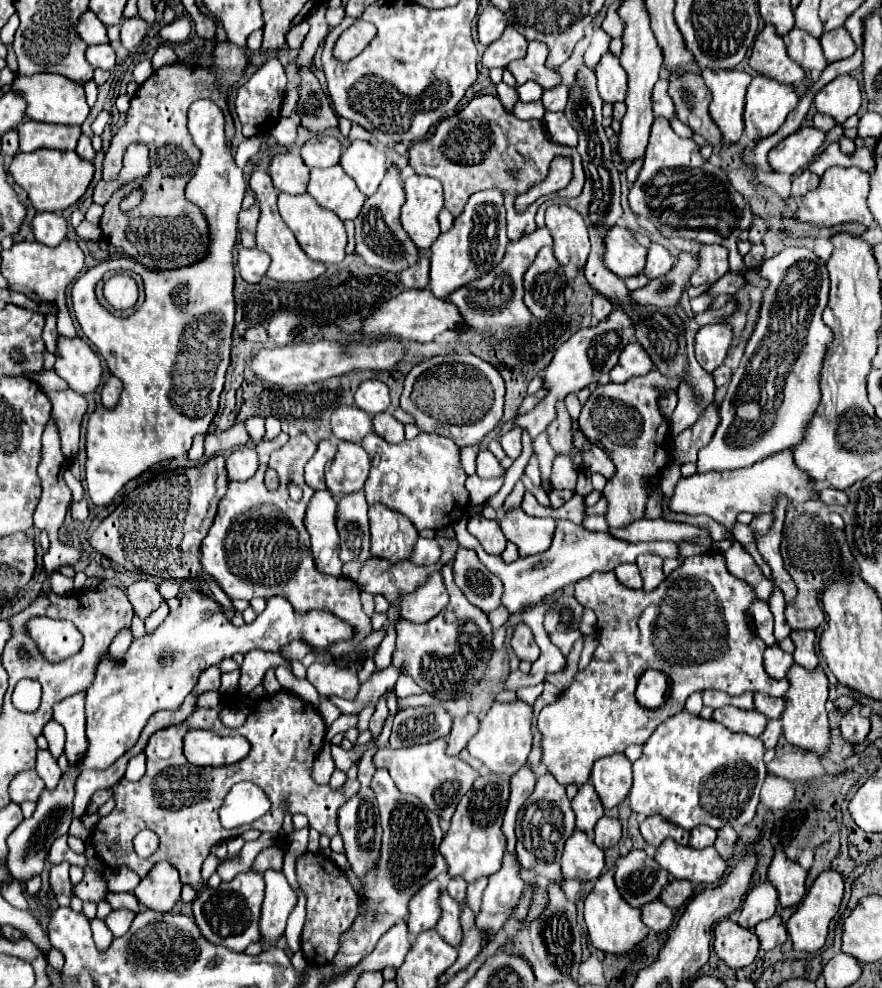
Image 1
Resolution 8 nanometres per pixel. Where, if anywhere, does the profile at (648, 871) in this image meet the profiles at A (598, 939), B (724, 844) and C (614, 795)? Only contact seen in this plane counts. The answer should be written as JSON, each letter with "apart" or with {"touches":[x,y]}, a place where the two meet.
{"A":{"touches":[620,893]},"B":"apart","C":"apart"}

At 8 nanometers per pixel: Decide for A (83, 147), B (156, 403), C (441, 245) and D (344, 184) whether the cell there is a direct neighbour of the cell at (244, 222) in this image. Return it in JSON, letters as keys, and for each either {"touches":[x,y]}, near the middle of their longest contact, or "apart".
{"A":"apart","B":{"touches":[237,220]},"C":"apart","D":"apart"}

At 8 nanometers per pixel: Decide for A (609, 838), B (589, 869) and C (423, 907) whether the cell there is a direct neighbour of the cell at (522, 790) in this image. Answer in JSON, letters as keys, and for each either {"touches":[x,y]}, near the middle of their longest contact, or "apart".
{"A":"apart","B":"apart","C":"apart"}

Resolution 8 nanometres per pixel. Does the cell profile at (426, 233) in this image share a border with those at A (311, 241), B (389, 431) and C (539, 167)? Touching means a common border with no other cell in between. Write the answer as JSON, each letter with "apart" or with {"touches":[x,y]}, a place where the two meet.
{"A":"apart","B":"apart","C":{"touches":[438,180]}}

